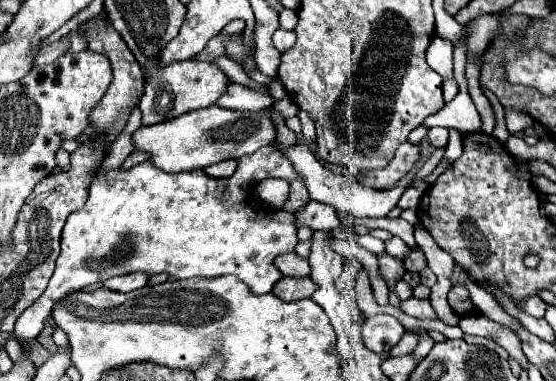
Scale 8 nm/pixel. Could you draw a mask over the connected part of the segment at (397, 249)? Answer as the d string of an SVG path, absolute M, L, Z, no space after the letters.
M392 237L390 241L386 241L386 251L392 255L392 257L398 257L398 259L404 259L410 251L410 247L400 239L400 237Z

